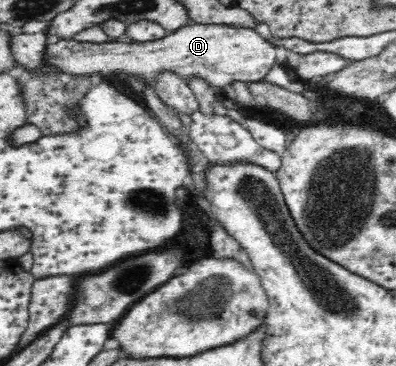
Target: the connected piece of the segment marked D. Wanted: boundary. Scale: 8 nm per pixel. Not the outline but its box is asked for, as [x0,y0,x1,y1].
[47,23,277,90]

